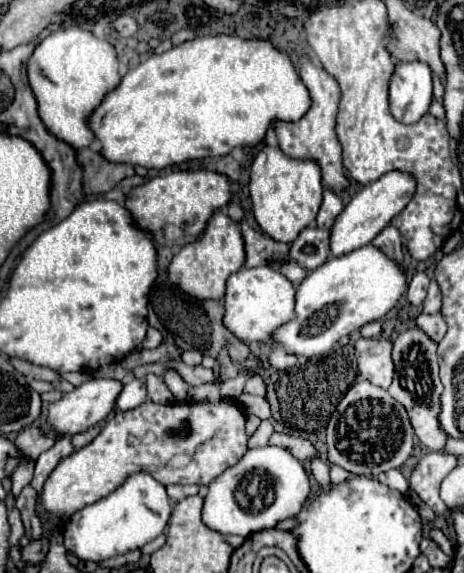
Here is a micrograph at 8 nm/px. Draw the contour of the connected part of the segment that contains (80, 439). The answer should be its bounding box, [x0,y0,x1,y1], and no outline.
[73,425,101,449]

